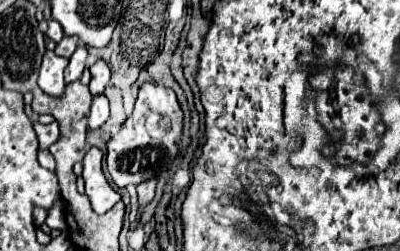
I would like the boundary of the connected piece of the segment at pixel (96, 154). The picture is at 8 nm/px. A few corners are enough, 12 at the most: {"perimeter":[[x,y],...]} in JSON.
{"perimeter":[[103,153],[83,159],[85,195],[95,213],[107,213],[121,195],[101,169]]}

